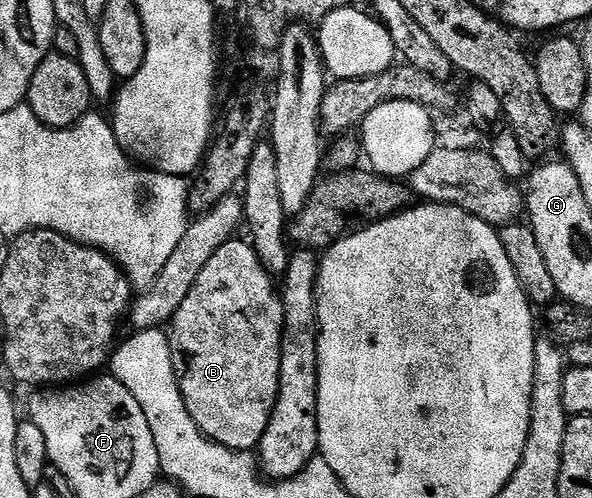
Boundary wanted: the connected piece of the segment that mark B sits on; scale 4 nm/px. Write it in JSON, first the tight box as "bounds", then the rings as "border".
{"bounds":[168,238,284,452],"border":[[[233,238],[227,240],[222,246],[218,246],[214,258],[210,258],[210,262],[206,262],[202,274],[198,274],[198,282],[194,282],[190,294],[186,294],[186,302],[182,302],[182,306],[178,306],[177,312],[172,316],[168,341],[172,351],[176,381],[180,387],[184,405],[186,410],[190,410],[190,418],[194,418],[198,430],[202,430],[202,434],[206,434],[214,442],[232,448],[235,452],[252,452],[259,445],[262,434],[266,434],[266,426],[270,422],[278,398],[280,351],[282,350],[282,330],[284,329],[284,301],[278,291],[277,281],[258,262],[258,254],[252,249],[251,243],[247,239],[240,239]]]}

